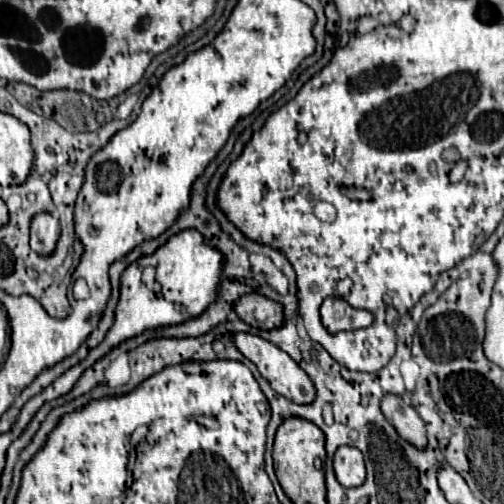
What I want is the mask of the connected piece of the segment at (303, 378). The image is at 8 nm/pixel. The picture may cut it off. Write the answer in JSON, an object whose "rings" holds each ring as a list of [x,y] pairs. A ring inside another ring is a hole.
{"rings":[[[235,333],[233,337],[233,343],[235,347],[249,359],[257,365],[259,373],[263,379],[269,381],[269,385],[283,397],[287,397],[289,401],[293,403],[311,403],[315,399],[315,387],[311,383],[311,379],[307,377],[307,373],[285,353],[281,351],[279,347],[275,347],[273,343],[257,337],[257,335],[249,335],[249,333]]]}

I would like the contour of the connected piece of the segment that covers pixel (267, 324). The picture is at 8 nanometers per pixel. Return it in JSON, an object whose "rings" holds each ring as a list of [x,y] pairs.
{"rings":[[[249,293],[239,297],[233,305],[237,317],[257,329],[275,329],[283,323],[283,307],[279,303],[263,297],[261,293]]]}

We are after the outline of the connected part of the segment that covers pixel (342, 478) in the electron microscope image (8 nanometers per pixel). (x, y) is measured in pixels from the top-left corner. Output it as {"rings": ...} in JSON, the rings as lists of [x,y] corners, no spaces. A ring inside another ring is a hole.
{"rings":[[[349,445],[339,447],[333,457],[333,467],[335,467],[337,481],[343,487],[357,487],[365,481],[363,455],[355,447],[349,447]]]}

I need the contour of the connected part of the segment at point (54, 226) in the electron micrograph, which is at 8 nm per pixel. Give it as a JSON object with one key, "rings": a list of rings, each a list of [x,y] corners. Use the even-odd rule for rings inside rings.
{"rings":[[[43,211],[31,219],[31,249],[39,255],[49,255],[59,239],[59,221]]]}

